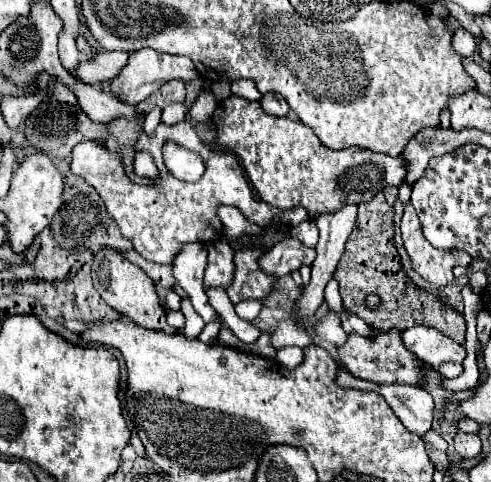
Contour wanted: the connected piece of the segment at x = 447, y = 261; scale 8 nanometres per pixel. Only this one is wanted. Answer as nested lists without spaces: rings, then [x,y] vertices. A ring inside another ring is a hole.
[[[408,202],[404,204],[404,216],[400,224],[404,248],[410,256],[412,270],[420,274],[426,282],[434,284],[438,290],[444,290],[448,284],[454,282],[454,266],[470,264],[470,256],[466,252],[446,252],[446,250],[436,250],[430,246],[430,242],[422,236],[422,228],[418,222],[418,216],[414,212],[414,206]]]

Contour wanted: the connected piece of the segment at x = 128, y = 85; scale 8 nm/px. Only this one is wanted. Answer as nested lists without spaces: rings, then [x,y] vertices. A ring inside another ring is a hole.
[[[142,48],[138,52],[132,52],[128,58],[128,64],[122,68],[118,78],[112,82],[112,92],[118,100],[128,104],[138,104],[140,100],[146,100],[152,92],[156,92],[162,84],[170,80],[182,80],[190,82],[196,80],[198,72],[194,68],[194,62],[188,56],[176,56],[176,54],[164,54],[150,48]]]

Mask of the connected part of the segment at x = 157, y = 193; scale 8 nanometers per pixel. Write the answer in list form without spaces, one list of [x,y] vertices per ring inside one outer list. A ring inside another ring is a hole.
[[[182,120],[178,124],[160,122],[152,136],[140,134],[138,142],[134,144],[134,150],[152,154],[154,164],[158,168],[158,176],[152,178],[152,184],[140,186],[140,184],[132,182],[126,176],[122,154],[112,152],[98,142],[76,144],[74,152],[72,152],[70,170],[98,190],[100,198],[106,204],[108,214],[120,226],[122,236],[128,238],[134,244],[134,248],[138,250],[138,254],[150,262],[172,266],[176,254],[182,250],[184,244],[216,242],[222,236],[222,224],[216,214],[222,204],[236,206],[238,210],[242,210],[242,214],[250,222],[258,224],[260,228],[270,228],[270,226],[294,228],[294,226],[310,220],[310,214],[306,208],[298,206],[292,210],[278,210],[270,204],[256,200],[244,178],[238,156],[234,156],[232,150],[204,144],[200,140],[200,136],[196,134],[194,124],[190,120]],[[158,138],[174,138],[180,144],[186,144],[186,148],[194,148],[194,152],[198,152],[206,160],[206,176],[202,176],[202,180],[198,184],[186,184],[182,180],[174,180],[174,176],[170,176],[170,172],[166,172],[166,166],[162,164],[162,156],[160,156],[162,142]]]

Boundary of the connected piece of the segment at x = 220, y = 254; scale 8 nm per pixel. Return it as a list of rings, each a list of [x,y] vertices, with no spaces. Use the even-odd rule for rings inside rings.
[[[230,244],[208,246],[208,266],[204,276],[204,288],[228,288],[234,278],[234,252]]]

